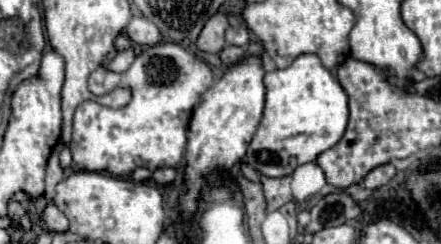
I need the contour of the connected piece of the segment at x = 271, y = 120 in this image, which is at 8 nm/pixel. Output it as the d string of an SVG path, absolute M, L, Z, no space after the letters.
M311 53L299 55L289 67L267 73L265 87L267 87L267 97L265 97L263 119L245 155L245 161L253 169L261 171L265 177L285 177L285 175L291 175L299 165L315 161L323 151L339 143L339 139L345 133L347 117L349 117L347 93L341 87L341 83L331 75L331 71L323 67L317 55L311 55Z

